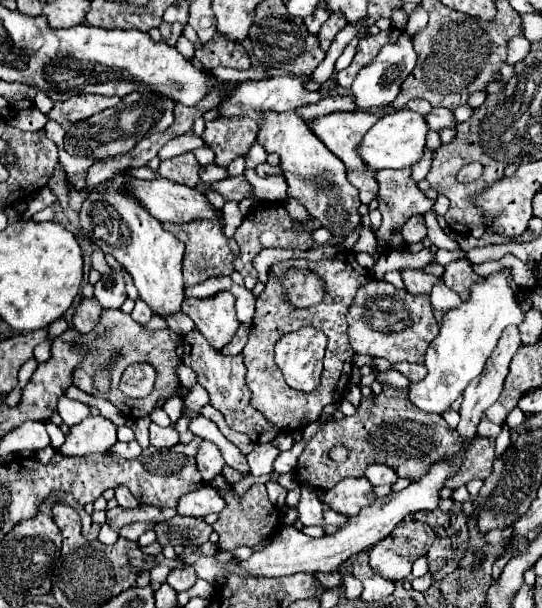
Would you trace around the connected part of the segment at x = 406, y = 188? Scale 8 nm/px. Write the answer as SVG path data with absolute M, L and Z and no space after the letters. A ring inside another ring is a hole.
M402 168L402 170L378 170L376 172L376 180L380 184L380 192L378 192L378 210L382 212L382 226L376 230L376 238L384 240L388 244L390 250L408 250L408 244L402 238L402 226L416 214L426 212L434 206L436 200L430 200L418 186L416 182L410 178L410 168Z

